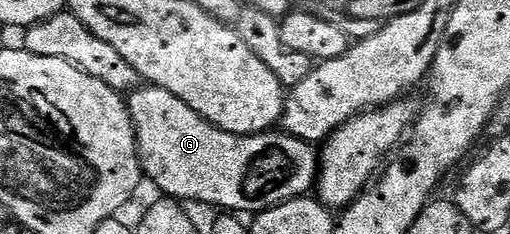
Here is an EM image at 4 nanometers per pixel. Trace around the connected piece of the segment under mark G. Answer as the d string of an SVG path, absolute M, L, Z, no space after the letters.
M153 86L133 89L128 96L128 107L130 117L134 120L134 132L138 135L138 154L144 165L145 175L149 179L151 176L162 191L159 193L167 197L180 202L199 200L214 208L227 208L230 211L227 213L230 214L257 214L289 200L297 200L315 187L320 156L309 140L301 140L282 130L258 132L255 136L232 134L196 114L196 110L176 98L176 94Z

